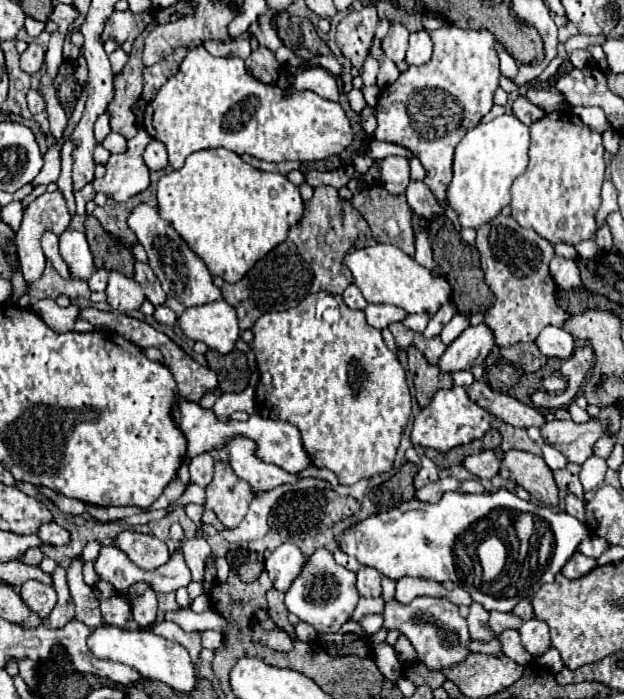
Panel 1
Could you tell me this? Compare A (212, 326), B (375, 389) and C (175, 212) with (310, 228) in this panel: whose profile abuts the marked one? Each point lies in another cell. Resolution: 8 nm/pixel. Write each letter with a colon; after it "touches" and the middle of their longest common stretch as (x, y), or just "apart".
A: touches (235, 313)
B: touches (283, 310)
C: touches (265, 254)

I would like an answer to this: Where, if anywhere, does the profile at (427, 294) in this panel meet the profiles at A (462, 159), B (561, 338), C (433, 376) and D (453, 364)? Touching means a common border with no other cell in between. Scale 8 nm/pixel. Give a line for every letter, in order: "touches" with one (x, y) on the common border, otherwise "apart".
A: apart
B: apart
C: apart
D: apart

